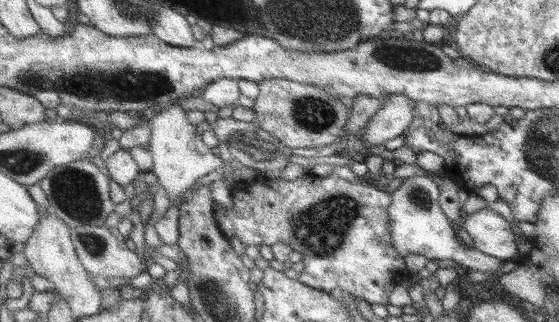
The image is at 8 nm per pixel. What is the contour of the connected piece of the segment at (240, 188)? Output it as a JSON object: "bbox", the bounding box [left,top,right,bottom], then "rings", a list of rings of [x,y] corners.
{"bbox":[215,174,408,305],"rings":[[[265,174],[261,180],[256,183],[236,181],[234,189],[232,189],[232,199],[233,208],[230,211],[224,210],[220,204],[215,203],[215,218],[219,228],[224,232],[226,239],[228,239],[228,241],[238,239],[240,243],[244,245],[254,245],[254,247],[257,248],[264,245],[276,245],[277,243],[288,245],[292,251],[302,254],[302,262],[305,267],[302,275],[298,278],[300,283],[307,284],[309,287],[326,292],[340,288],[340,290],[348,292],[356,299],[367,301],[369,305],[388,305],[392,289],[394,289],[400,281],[406,281],[406,279],[408,279],[406,267],[402,265],[402,257],[400,257],[399,253],[396,253],[395,249],[392,248],[391,223],[388,217],[388,208],[391,206],[392,196],[389,192],[386,192],[386,190],[382,191],[377,189],[376,186],[372,186],[367,181],[359,180],[350,182],[336,175],[318,177],[309,174],[303,175],[295,180],[285,181],[276,175]]]}

